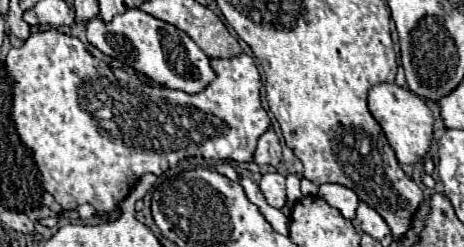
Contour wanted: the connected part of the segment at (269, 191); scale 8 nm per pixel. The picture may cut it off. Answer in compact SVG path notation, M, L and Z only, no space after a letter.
M268 172L260 180L260 190L266 198L266 202L278 210L284 208L286 204L286 178L278 172Z

